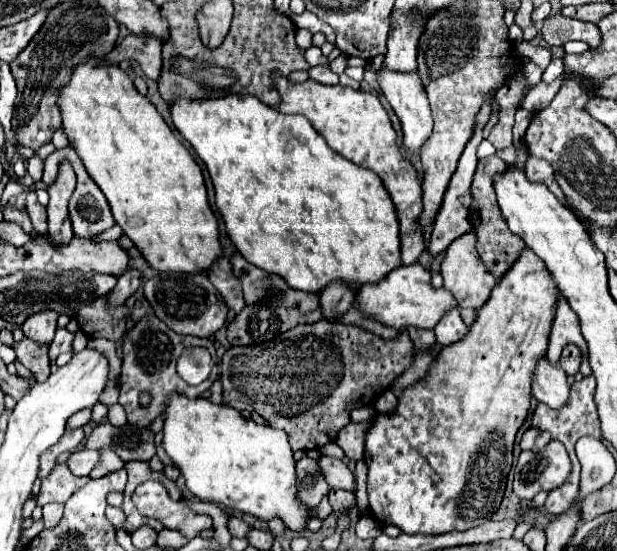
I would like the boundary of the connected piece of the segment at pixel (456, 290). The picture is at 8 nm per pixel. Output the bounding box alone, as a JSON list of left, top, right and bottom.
[440,231,498,309]

